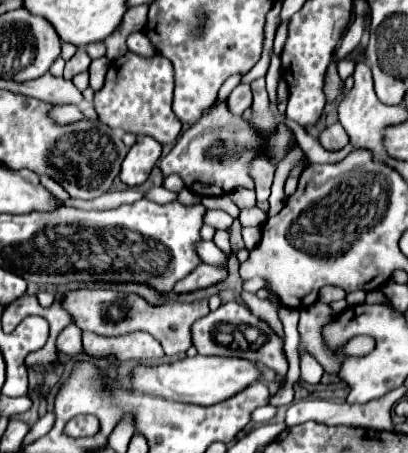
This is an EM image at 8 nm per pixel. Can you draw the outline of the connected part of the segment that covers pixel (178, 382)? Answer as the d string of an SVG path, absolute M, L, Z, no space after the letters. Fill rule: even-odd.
M201 356L195 358L181 358L173 364L159 364L159 366L135 366L131 372L131 390L139 394L159 396L173 402L185 402L185 404L199 404L199 406L211 406L217 402L223 402L231 396L235 396L243 386L249 386L251 382L257 382L261 376L261 370L243 358L223 358L223 356Z

